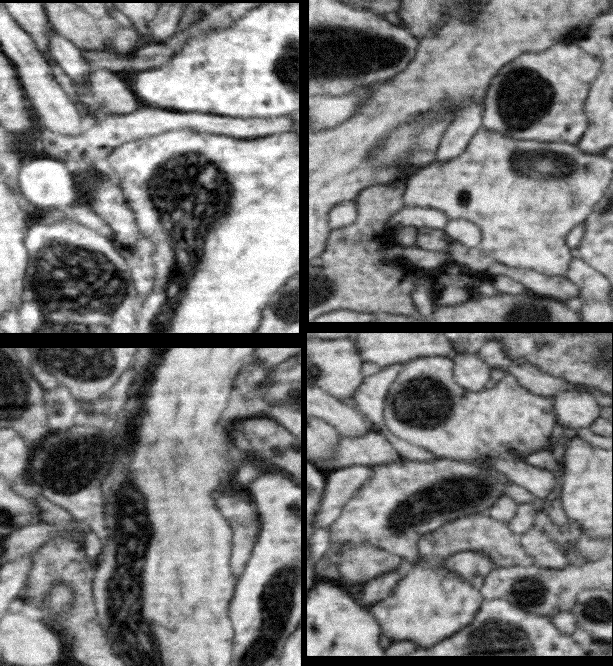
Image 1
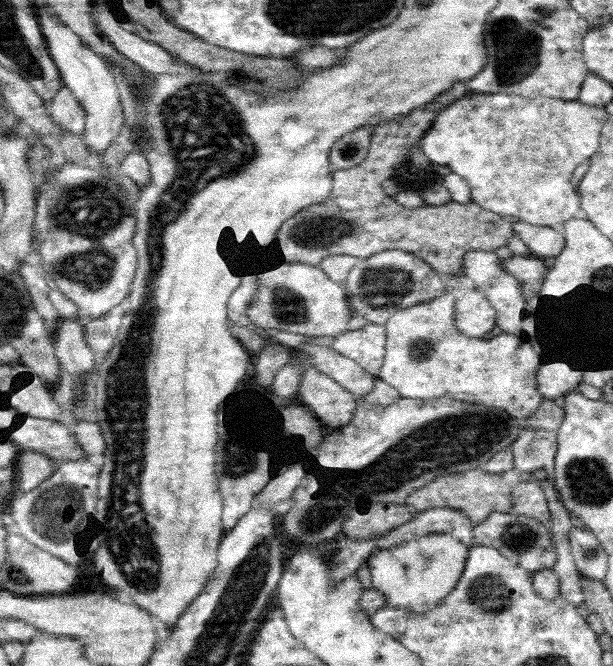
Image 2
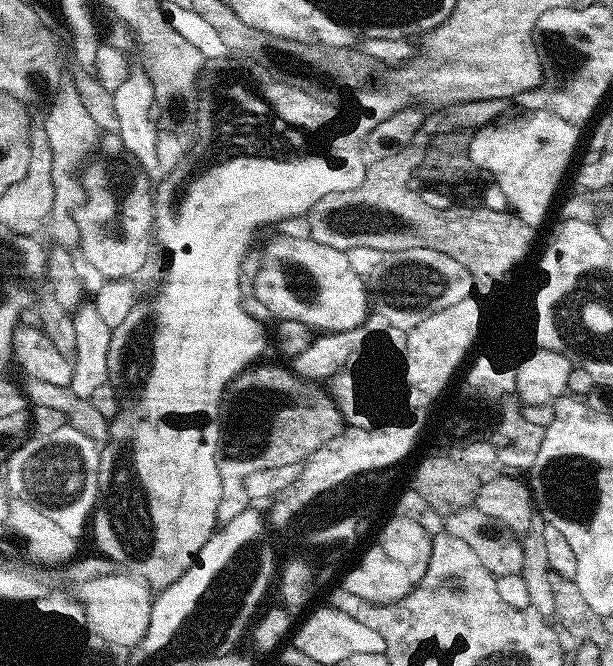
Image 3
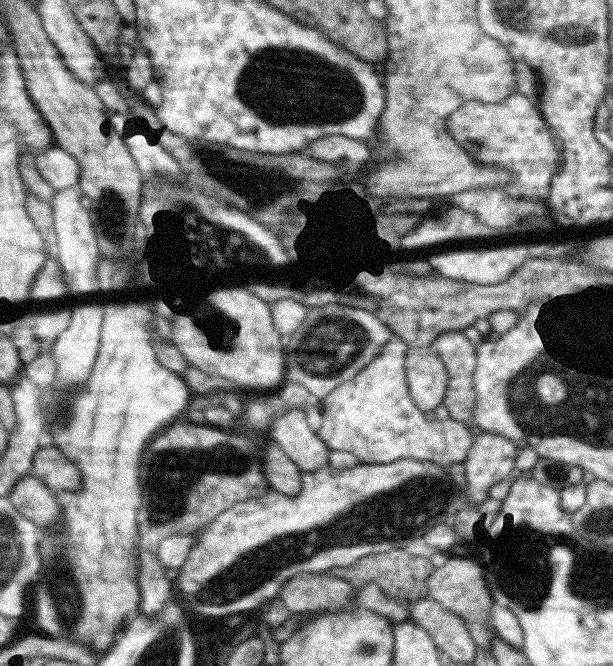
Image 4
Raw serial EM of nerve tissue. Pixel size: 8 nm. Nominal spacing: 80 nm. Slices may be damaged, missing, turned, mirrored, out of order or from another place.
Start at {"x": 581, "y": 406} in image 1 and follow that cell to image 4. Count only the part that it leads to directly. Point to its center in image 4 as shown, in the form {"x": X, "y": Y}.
{"x": 491, "y": 458}

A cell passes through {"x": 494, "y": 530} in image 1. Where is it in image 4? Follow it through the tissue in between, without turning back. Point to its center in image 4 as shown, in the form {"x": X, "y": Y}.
{"x": 405, "y": 577}

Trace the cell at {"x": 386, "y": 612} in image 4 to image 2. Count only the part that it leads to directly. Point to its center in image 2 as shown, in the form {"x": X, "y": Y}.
{"x": 444, "y": 520}

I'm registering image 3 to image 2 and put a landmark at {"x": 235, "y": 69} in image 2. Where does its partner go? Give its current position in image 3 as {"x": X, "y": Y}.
{"x": 274, "y": 49}

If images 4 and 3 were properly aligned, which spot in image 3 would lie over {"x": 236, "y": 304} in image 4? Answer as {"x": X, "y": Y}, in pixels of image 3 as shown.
{"x": 311, "y": 249}

